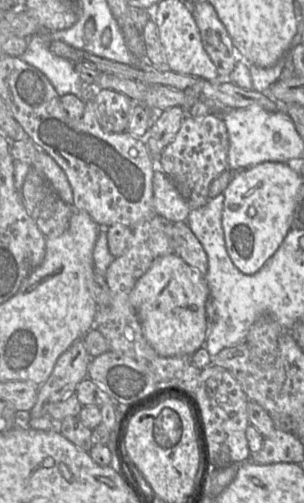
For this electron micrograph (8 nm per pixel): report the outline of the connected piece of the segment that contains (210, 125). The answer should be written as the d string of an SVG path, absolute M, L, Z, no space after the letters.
M209 112L202 117L186 115L174 139L156 159L156 164L173 181L190 208L197 209L208 202L212 181L227 169L228 150L228 133L220 114Z

